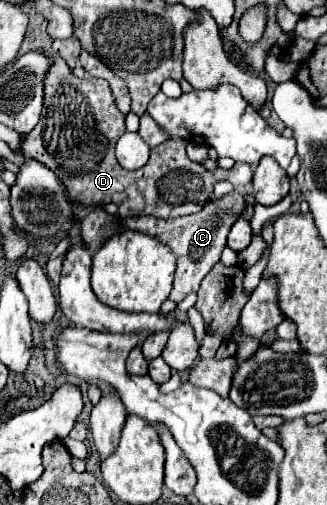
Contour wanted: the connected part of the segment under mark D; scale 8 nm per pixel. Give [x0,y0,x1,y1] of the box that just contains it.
[23,55,253,217]

